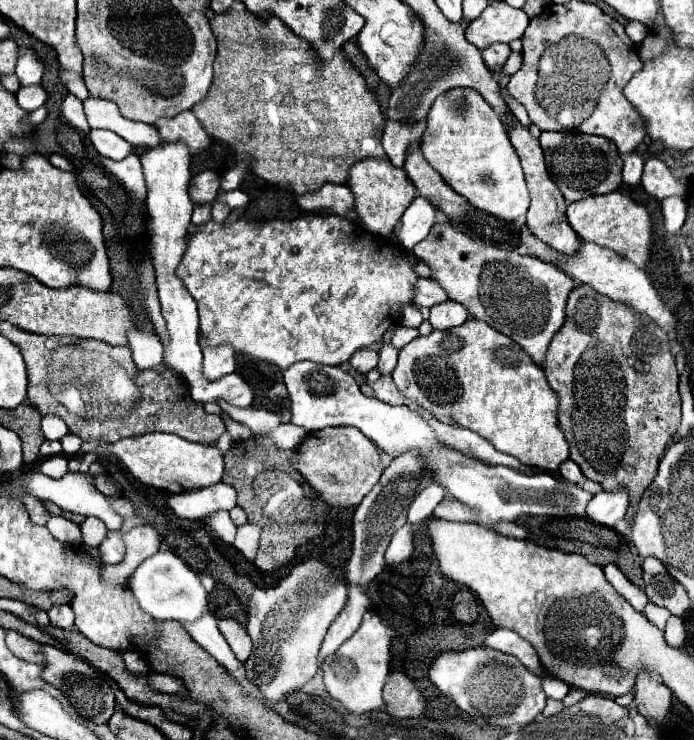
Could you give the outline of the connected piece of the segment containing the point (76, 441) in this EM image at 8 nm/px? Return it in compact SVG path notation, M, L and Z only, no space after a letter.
M67 432L59 442L61 442L65 454L77 454L81 450L81 444L83 444L81 438L77 438L77 434L73 434L73 432Z

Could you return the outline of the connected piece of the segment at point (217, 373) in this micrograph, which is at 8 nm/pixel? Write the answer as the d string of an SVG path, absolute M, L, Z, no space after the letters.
M201 342L203 350L203 376L207 380L219 380L231 372L235 372L235 350L229 344L221 344L217 348L205 346Z

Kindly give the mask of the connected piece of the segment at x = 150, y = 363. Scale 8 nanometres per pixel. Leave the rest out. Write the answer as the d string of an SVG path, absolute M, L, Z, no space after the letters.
M135 328L133 332L127 334L127 338L135 364L145 364L145 368L151 370L159 370L159 368L163 370L163 346L155 332Z

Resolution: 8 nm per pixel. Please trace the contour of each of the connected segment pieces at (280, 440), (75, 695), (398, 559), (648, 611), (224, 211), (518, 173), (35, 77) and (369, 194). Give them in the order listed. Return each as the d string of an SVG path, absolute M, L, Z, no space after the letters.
M281 424L279 428L275 428L275 430L273 430L271 434L267 434L267 436L271 436L279 448L293 450L293 448L297 448L297 446L301 444L301 440L305 438L305 434L307 434L307 432L305 432L303 428L299 428L299 426Z
M41 646L41 652L45 654L45 670L41 676L49 684L59 688L83 718L91 720L93 724L107 724L111 714L115 712L115 694L111 684L91 664L87 664L83 658L77 660L77 656L67 650L55 646Z
M403 526L399 528L393 538L391 538L391 544L385 552L385 560L389 566L397 566L405 560L409 560L411 552L413 552L413 534L411 534L411 526Z
M647 602L647 606L645 606L643 614L645 614L645 618L647 618L649 622L653 622L659 630L663 630L663 628L665 628L667 618L671 616L671 614L669 614L669 610L665 610L663 606L657 606L657 604L653 604L653 602Z
M217 198L217 200L213 202L213 220L215 220L215 222L223 222L229 212L231 212L231 208L229 208L223 200Z
M449 90L449 94L441 94L437 102L433 102L433 110L429 110L427 118L427 130L421 138L421 150L425 160L453 186L457 194L461 194L473 208L483 210L499 220L513 222L525 216L529 206L529 192L525 186L523 170L519 164L519 156L515 154L515 148L511 146L505 124L501 122L499 114L493 112L493 108L477 94L477 90Z
M21 50L21 52L19 52L19 60L17 60L15 74L17 74L21 86L41 84L43 64L37 60L37 56L35 56L31 50Z
M367 158L349 168L349 178L345 182L355 196L355 208L361 218L361 224L373 232L387 236L399 222L405 208L415 198L415 186L405 176L405 170L399 166L391 168L391 160L385 158Z

